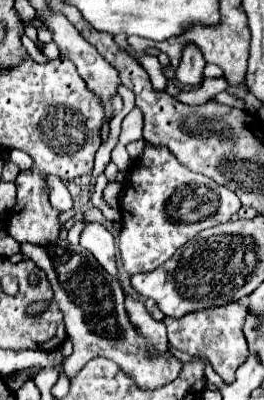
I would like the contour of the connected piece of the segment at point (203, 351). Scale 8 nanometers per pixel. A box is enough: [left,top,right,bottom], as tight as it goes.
[164,303,248,383]

